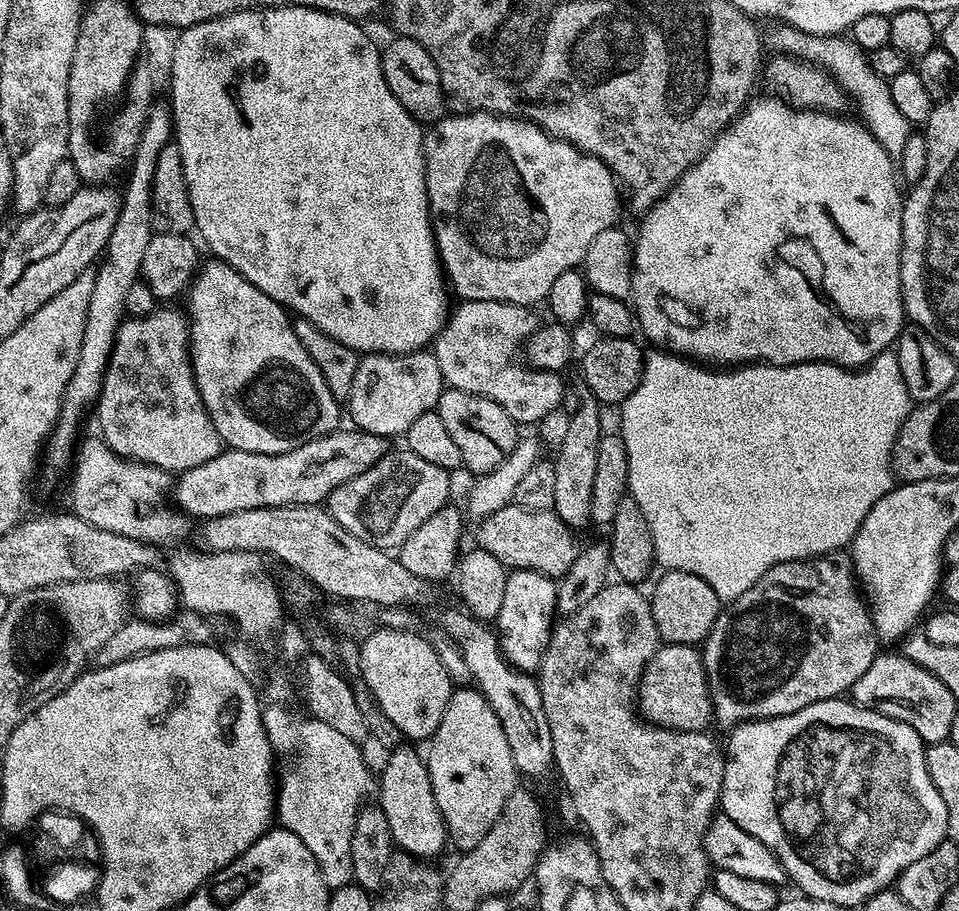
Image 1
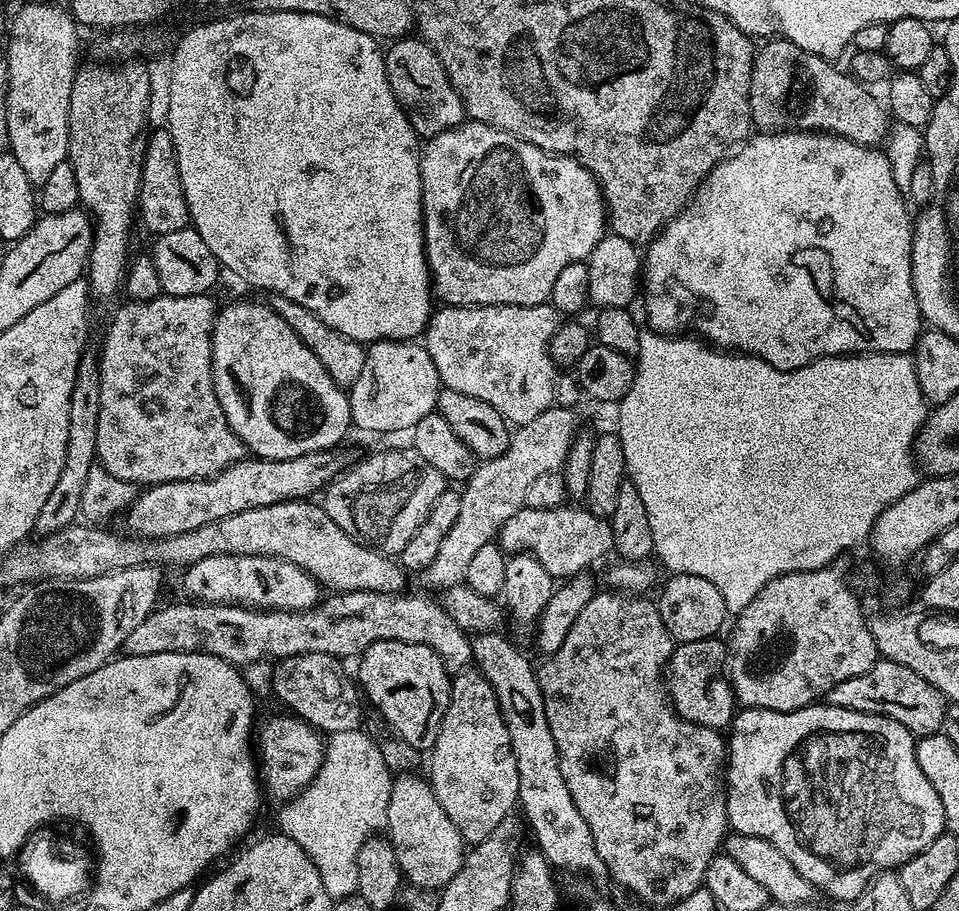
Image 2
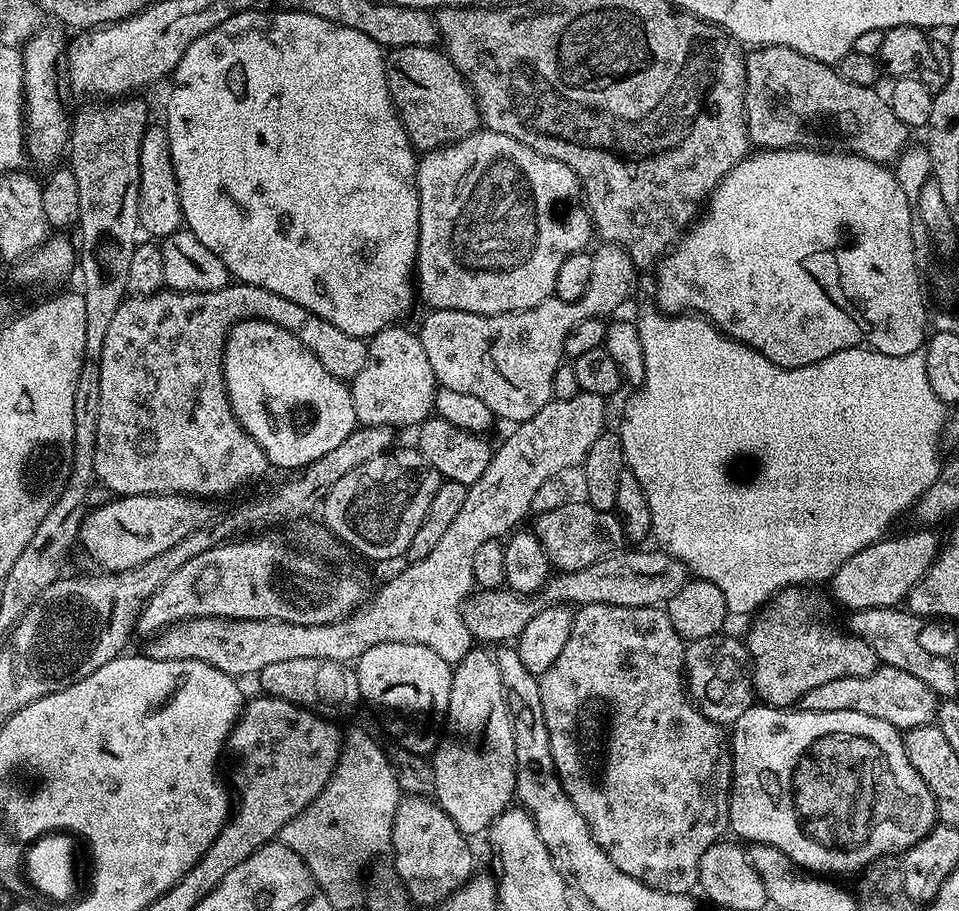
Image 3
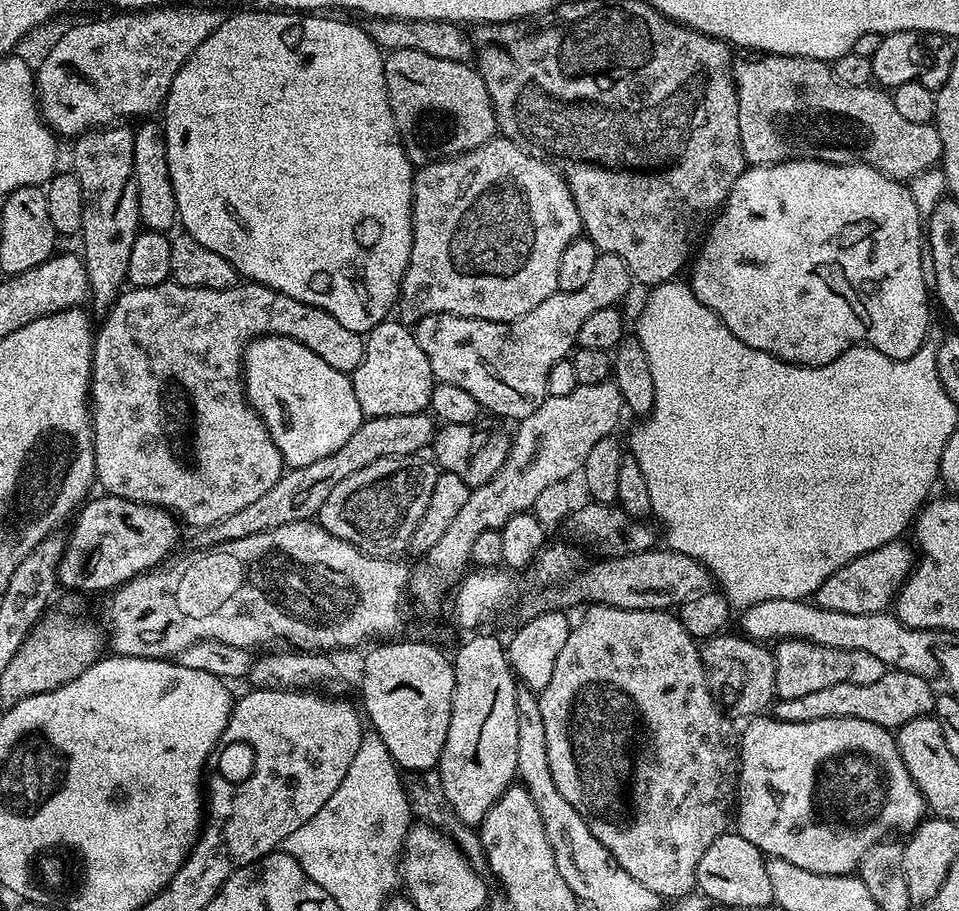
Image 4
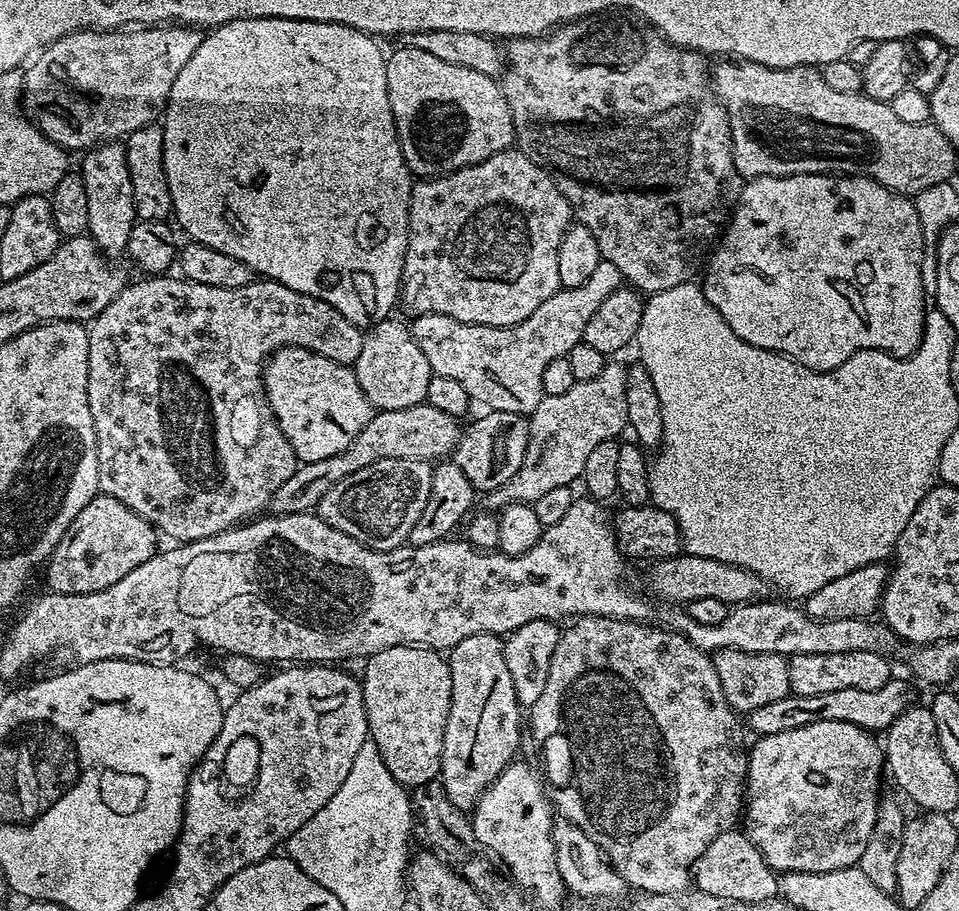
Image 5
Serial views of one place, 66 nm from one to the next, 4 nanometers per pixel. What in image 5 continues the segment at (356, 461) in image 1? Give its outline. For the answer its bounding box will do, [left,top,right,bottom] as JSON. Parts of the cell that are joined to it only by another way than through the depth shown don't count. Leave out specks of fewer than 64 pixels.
[43,494,158,596]

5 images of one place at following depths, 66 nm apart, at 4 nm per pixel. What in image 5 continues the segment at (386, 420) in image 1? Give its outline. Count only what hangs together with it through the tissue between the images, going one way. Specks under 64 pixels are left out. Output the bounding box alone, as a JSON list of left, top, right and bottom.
[354,319,434,412]

